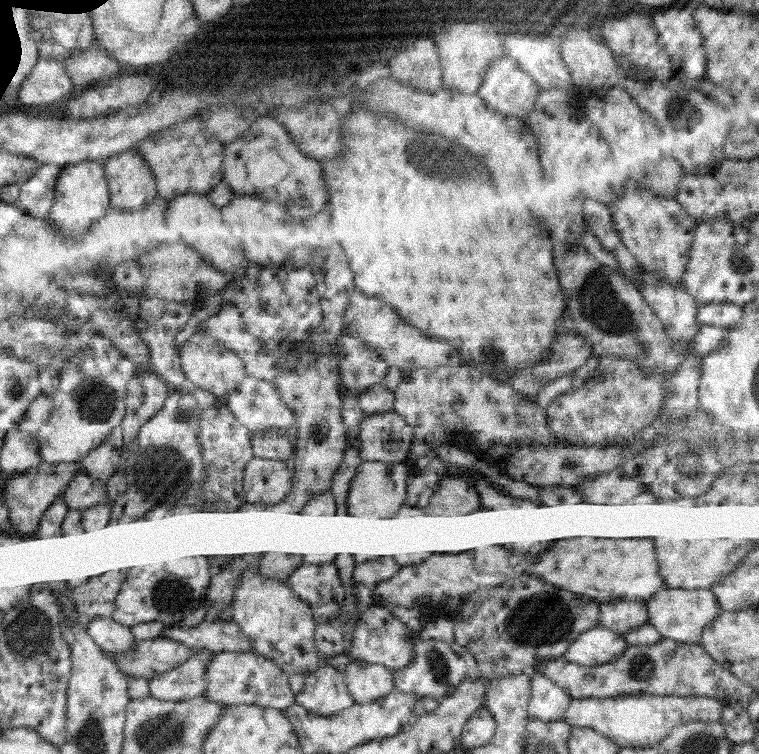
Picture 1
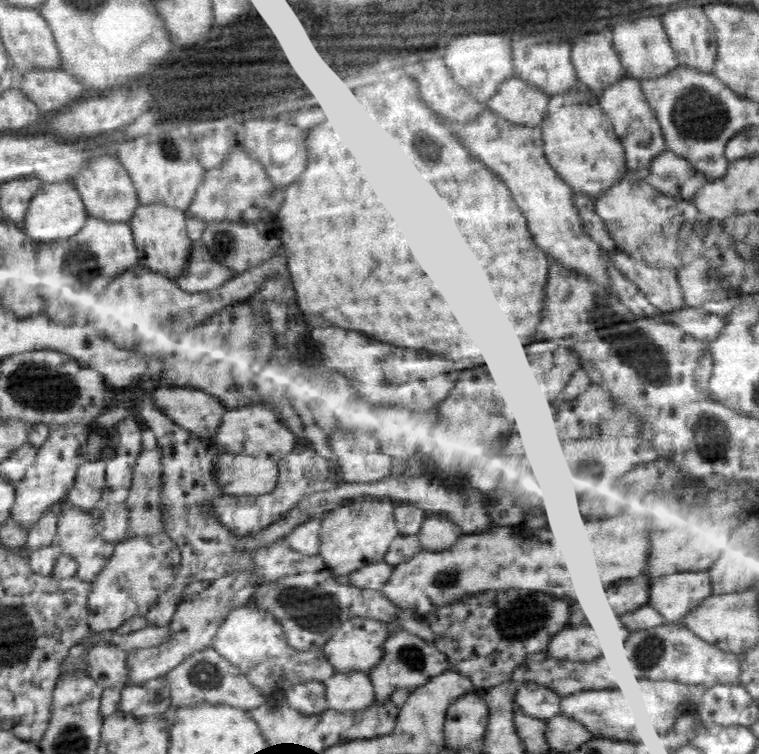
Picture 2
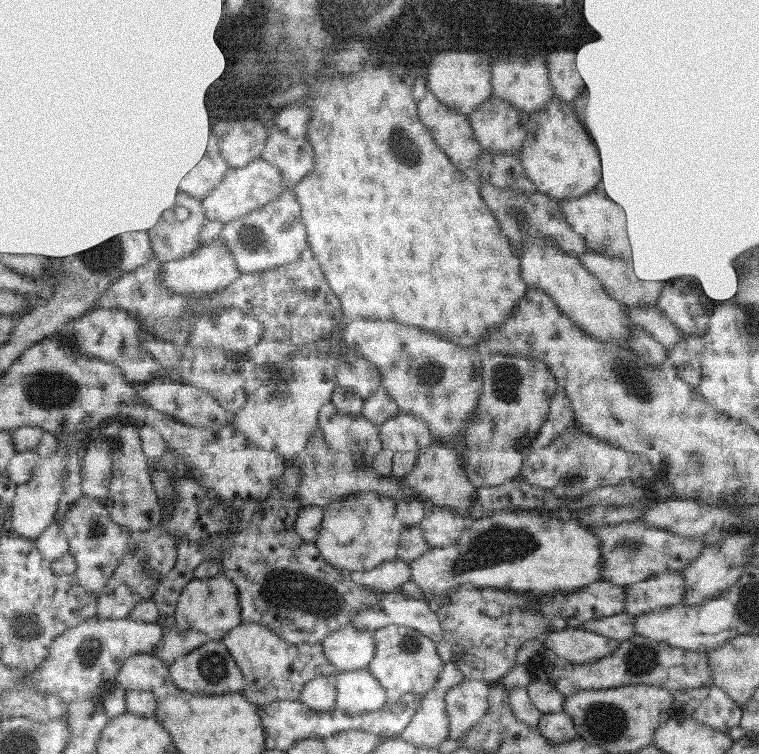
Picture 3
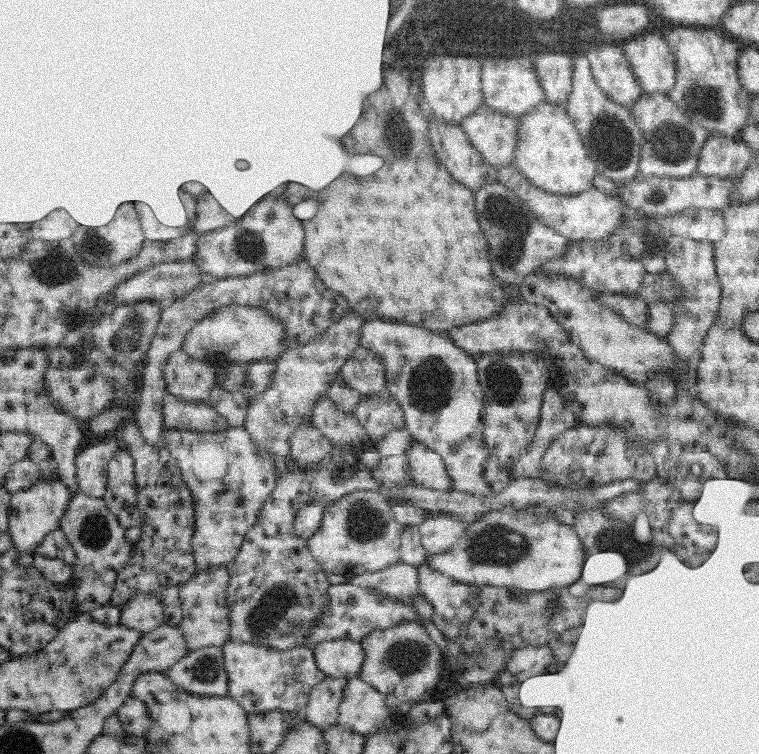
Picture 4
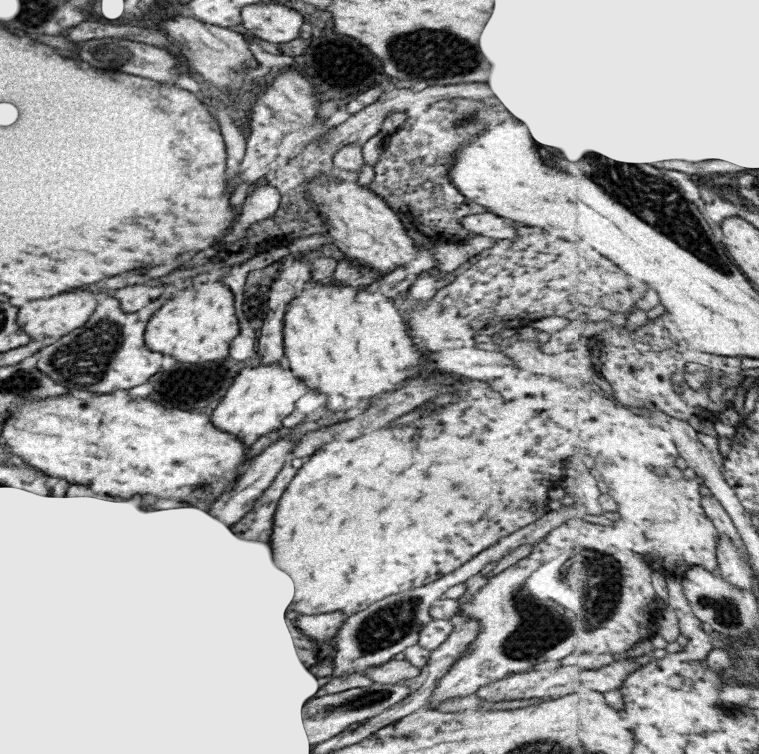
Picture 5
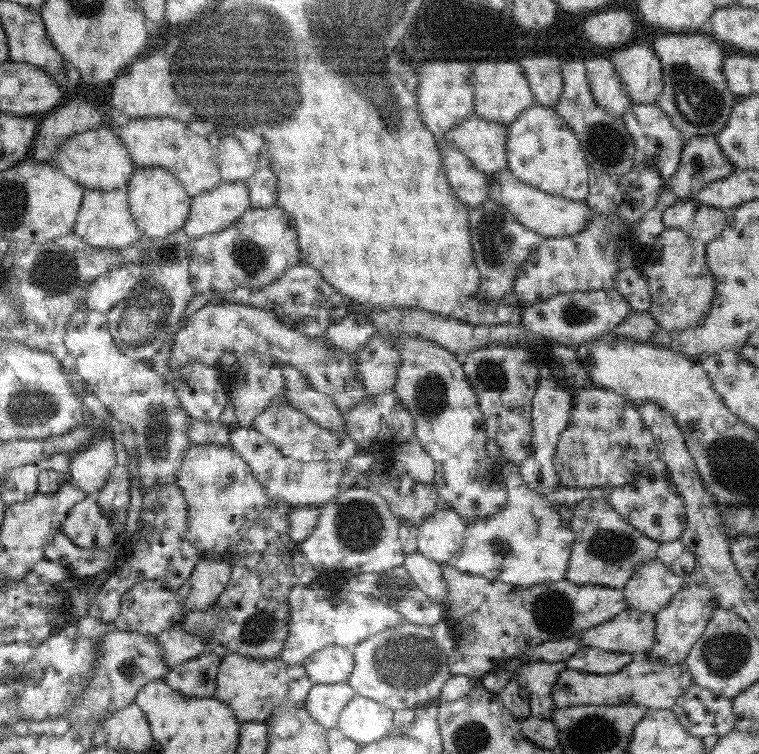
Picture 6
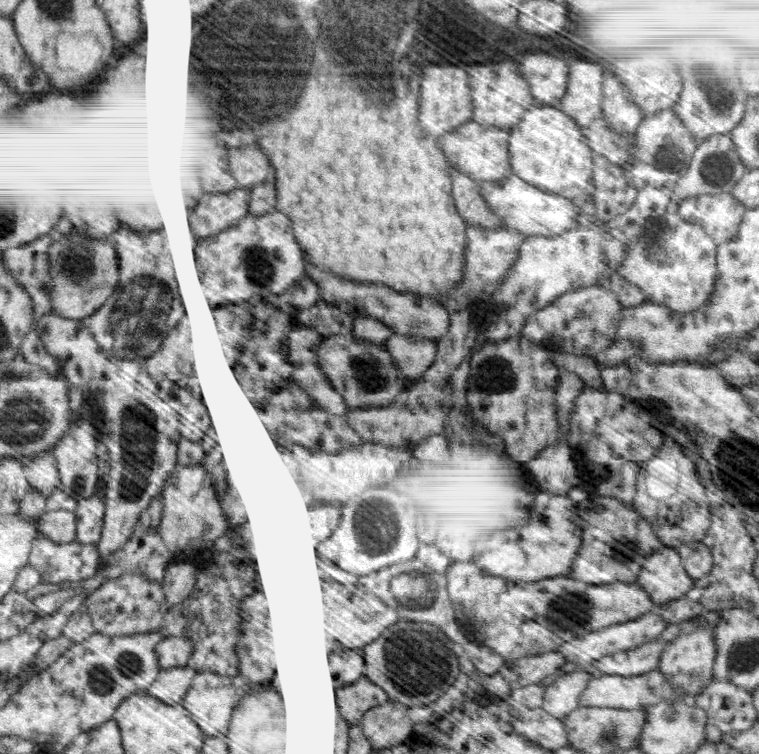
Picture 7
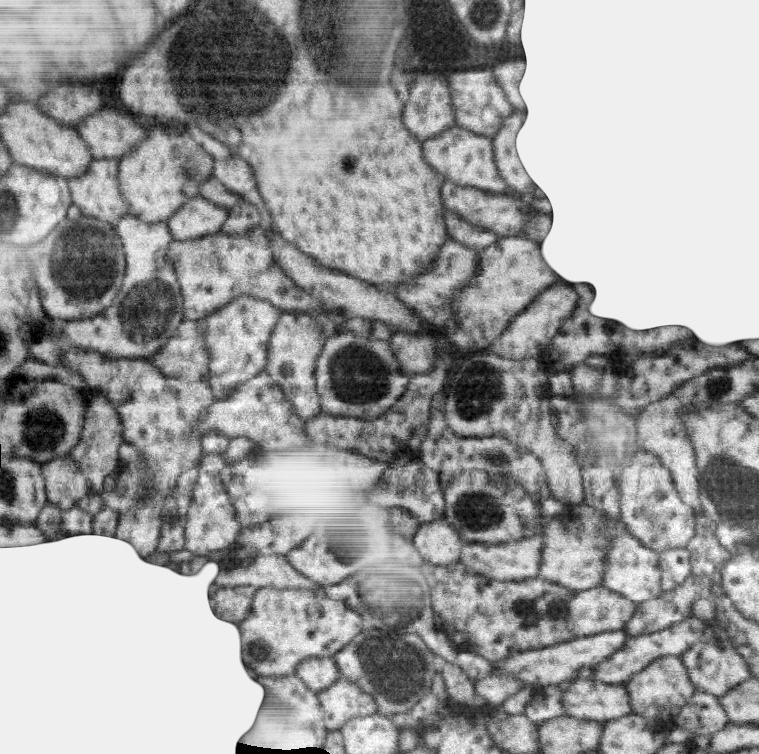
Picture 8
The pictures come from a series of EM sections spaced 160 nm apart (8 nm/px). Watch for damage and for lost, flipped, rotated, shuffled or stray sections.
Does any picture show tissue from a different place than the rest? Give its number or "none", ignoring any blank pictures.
5

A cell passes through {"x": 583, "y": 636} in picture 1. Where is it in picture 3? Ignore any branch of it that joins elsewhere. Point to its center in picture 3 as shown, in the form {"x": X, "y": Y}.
{"x": 578, "y": 646}

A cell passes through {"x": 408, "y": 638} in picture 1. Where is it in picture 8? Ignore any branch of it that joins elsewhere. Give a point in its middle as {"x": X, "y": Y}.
{"x": 318, "y": 673}

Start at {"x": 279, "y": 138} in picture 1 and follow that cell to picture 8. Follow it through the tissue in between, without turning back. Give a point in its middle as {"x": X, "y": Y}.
{"x": 199, "y": 218}

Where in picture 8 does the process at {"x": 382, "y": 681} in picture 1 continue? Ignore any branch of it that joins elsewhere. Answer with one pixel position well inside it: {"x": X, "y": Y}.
{"x": 376, "y": 737}

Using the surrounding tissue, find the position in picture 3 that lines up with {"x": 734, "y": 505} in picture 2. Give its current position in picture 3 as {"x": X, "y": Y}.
{"x": 726, "y": 515}

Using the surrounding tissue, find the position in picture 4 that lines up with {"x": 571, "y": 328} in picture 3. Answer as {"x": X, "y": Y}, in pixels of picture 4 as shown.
{"x": 571, "y": 328}

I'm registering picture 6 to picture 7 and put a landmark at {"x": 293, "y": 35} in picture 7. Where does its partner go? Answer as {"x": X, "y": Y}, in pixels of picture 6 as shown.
{"x": 277, "y": 38}

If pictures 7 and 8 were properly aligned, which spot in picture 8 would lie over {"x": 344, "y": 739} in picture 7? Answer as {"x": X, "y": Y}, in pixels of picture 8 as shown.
{"x": 323, "y": 743}

